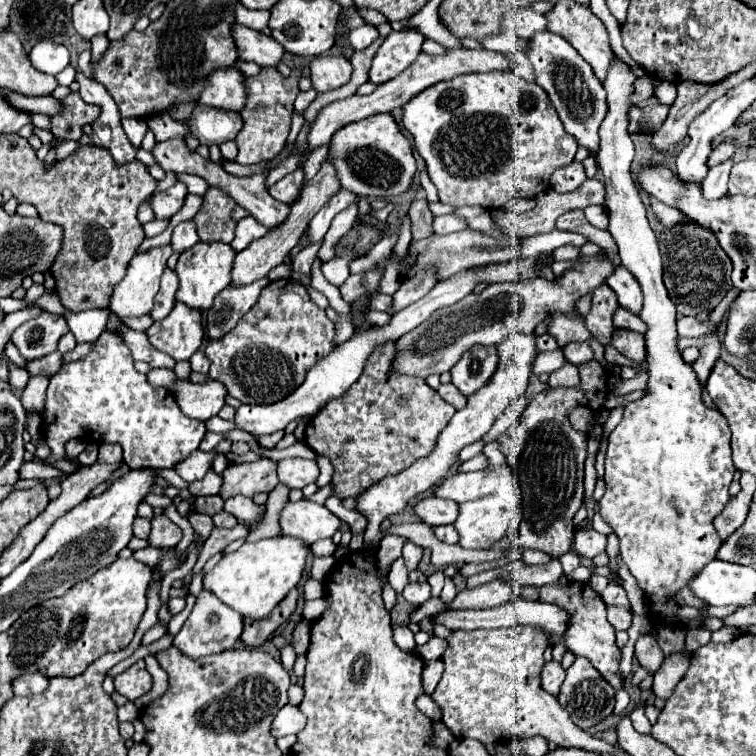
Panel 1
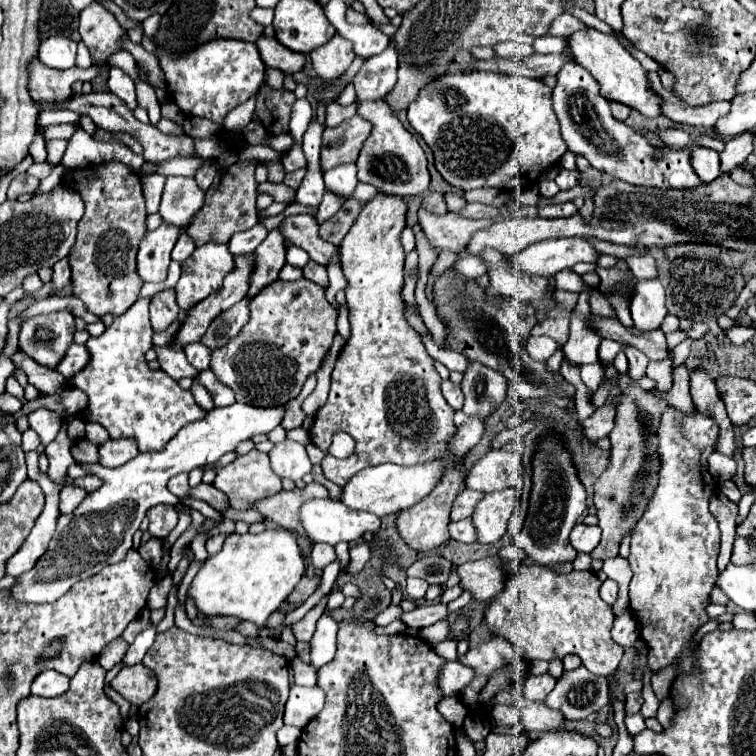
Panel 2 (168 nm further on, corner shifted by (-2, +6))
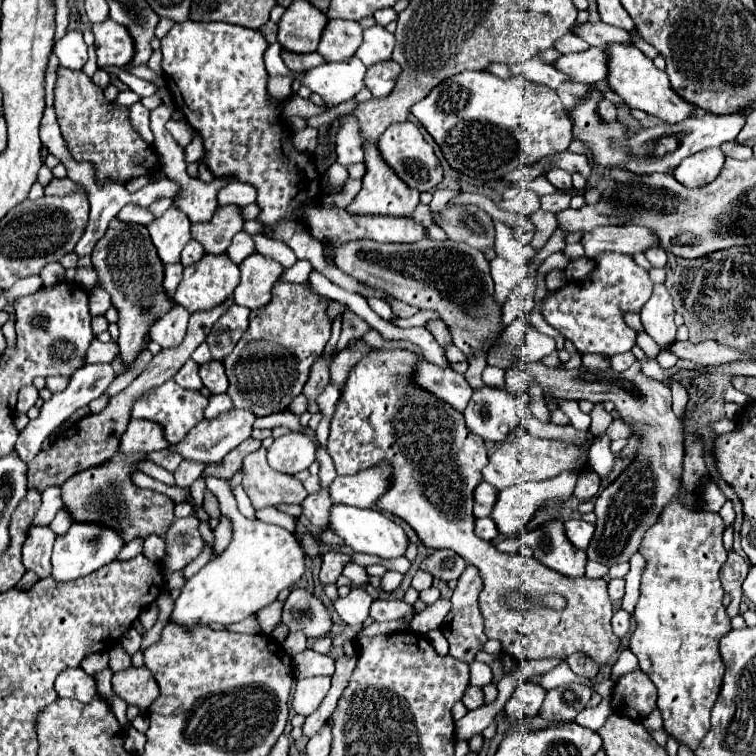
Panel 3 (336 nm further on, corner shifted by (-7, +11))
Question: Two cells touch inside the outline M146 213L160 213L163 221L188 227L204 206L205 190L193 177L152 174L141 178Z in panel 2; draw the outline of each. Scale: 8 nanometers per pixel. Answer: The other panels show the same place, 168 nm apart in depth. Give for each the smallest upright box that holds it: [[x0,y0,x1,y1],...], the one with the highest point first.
[[141,174,165,213],[159,176,205,228]]

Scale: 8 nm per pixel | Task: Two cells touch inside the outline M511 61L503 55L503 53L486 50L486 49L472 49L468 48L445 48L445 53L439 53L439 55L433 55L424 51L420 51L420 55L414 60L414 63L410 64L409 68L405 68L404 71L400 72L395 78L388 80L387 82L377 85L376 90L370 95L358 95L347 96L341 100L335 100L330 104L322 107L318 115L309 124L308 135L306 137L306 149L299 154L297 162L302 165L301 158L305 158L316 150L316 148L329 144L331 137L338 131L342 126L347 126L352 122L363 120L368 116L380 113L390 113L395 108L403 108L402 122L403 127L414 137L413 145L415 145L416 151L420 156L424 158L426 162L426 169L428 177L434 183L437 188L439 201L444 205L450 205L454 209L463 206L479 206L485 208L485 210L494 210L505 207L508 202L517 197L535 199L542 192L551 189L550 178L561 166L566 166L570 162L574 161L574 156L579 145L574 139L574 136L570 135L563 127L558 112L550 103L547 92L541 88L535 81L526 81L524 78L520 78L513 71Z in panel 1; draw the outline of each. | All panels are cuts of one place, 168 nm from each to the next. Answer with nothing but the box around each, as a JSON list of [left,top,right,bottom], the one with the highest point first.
[[297,48,513,165],[401,70,579,210]]

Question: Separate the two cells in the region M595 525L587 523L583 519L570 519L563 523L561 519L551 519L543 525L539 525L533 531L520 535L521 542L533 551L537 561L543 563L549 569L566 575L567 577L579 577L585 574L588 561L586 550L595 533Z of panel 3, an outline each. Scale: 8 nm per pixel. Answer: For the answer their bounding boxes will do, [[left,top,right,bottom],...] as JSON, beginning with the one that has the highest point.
[[565,518,596,551],[520,519,587,577]]

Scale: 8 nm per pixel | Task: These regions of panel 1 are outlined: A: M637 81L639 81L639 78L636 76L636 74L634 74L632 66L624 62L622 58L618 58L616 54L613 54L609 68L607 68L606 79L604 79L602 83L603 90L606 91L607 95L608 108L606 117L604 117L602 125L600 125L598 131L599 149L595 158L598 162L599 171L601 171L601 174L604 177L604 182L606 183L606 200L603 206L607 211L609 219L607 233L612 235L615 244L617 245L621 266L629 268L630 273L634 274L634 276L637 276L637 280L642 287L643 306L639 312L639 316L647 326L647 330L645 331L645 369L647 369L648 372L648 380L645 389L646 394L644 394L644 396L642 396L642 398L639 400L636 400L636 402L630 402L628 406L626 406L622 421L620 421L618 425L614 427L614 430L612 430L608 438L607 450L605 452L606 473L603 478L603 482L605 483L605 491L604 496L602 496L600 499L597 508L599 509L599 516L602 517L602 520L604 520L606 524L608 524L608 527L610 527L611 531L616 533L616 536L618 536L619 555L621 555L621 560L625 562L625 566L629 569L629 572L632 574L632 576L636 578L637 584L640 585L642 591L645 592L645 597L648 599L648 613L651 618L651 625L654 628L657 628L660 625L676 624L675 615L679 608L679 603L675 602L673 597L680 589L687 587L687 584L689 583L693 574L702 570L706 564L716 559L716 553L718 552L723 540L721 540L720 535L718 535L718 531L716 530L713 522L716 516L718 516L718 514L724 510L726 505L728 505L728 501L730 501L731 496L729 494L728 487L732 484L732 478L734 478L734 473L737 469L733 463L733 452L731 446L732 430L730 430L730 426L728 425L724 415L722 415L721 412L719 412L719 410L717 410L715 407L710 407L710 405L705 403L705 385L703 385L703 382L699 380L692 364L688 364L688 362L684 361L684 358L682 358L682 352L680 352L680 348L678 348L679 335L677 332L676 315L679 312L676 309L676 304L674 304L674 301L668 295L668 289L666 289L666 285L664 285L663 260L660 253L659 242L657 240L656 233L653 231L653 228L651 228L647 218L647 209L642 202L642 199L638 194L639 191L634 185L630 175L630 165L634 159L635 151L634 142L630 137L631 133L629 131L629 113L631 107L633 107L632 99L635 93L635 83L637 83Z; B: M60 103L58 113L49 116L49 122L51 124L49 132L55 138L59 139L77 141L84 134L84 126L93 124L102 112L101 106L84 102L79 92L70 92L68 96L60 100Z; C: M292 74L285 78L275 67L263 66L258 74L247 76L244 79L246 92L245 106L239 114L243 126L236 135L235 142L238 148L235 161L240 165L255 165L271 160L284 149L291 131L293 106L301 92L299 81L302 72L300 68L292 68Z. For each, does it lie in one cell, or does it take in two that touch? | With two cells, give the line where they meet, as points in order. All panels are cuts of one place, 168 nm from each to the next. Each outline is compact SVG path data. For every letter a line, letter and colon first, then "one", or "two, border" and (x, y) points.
A: one
B: one
C: one

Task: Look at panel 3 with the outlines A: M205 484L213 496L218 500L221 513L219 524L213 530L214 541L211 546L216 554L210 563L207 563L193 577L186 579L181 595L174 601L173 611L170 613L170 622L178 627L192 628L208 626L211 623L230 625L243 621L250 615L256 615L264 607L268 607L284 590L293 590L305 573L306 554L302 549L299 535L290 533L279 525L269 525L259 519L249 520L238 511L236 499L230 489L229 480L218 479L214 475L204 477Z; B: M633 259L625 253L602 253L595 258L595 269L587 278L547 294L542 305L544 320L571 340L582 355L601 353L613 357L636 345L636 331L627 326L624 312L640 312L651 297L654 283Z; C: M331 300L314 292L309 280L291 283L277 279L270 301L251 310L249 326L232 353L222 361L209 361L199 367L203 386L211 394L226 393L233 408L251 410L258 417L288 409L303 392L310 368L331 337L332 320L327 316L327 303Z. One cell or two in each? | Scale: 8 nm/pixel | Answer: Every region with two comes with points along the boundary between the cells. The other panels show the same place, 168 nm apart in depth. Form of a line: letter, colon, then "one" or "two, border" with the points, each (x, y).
A: two, border (221, 516), (223, 515), (230, 523), (231, 538), (226, 547), (216, 555)
B: one
C: two, border (222, 361), (225, 376), (228, 380), (226, 394)

